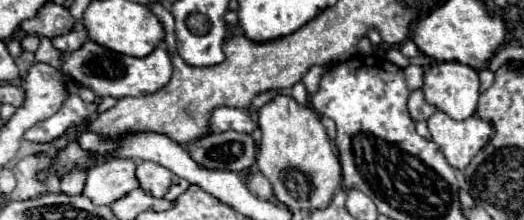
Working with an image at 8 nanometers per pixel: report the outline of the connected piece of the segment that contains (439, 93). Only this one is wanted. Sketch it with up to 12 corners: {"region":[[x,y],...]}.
{"region":[[432,62],[428,102],[456,120],[476,114],[478,72]]}

